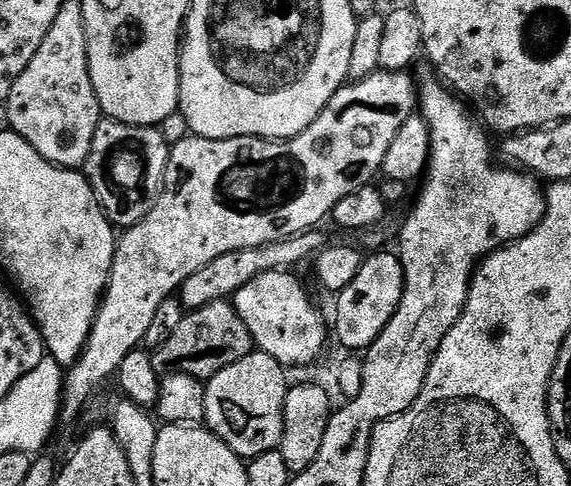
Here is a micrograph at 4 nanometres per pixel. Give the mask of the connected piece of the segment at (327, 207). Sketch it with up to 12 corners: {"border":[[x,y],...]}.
{"border":[[348,83],[292,140],[171,145],[63,377],[64,429],[213,258],[318,229],[417,112]]}

